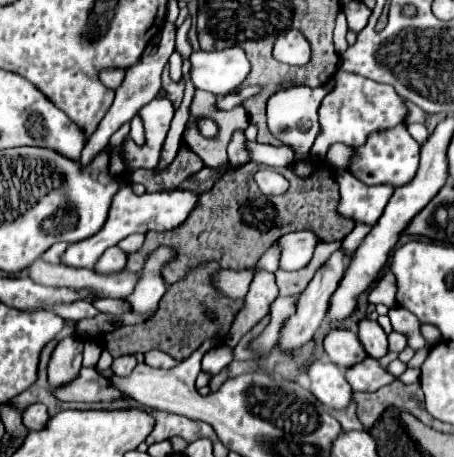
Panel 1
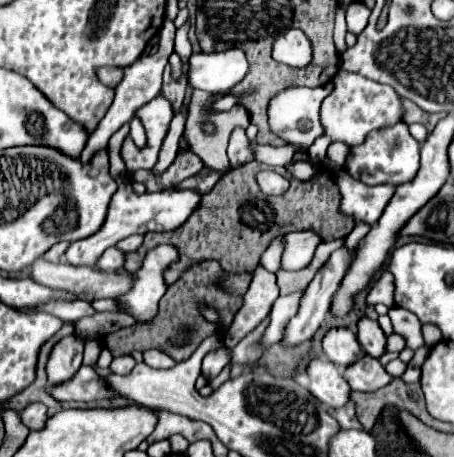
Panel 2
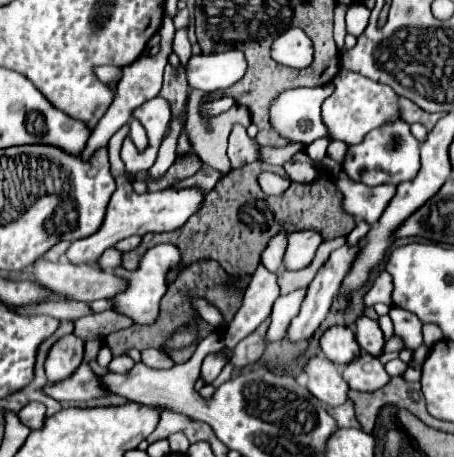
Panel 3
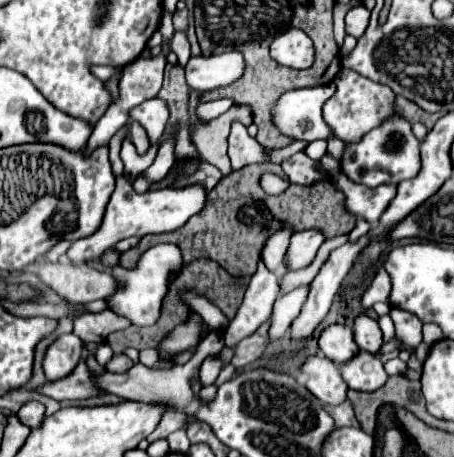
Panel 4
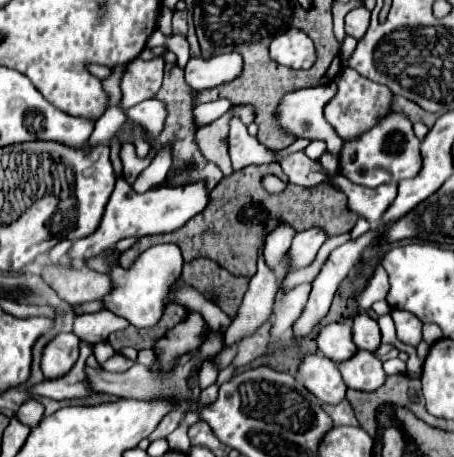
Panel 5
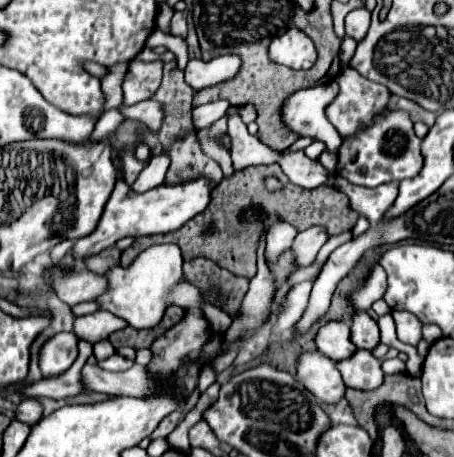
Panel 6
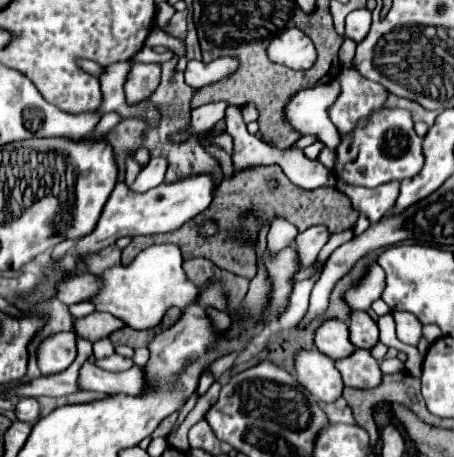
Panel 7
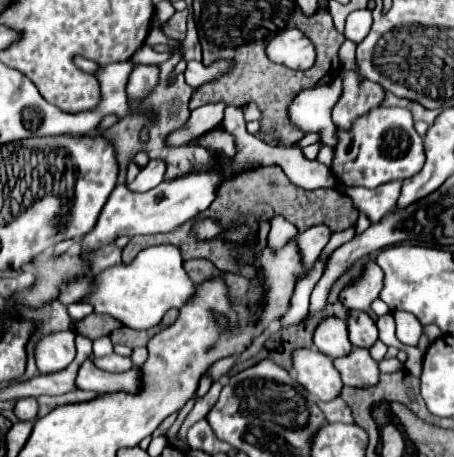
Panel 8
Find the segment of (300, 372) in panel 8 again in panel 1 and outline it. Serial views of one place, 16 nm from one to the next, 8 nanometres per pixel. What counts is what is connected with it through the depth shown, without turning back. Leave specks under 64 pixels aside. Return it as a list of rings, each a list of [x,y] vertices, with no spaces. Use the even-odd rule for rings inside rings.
[[[312,360],[308,366],[310,392],[328,408],[340,410],[352,400],[352,388],[344,380],[344,370],[332,362]]]

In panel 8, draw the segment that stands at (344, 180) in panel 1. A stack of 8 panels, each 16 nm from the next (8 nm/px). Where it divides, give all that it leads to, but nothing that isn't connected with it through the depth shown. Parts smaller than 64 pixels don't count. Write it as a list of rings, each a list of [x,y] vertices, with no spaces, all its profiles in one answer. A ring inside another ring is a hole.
[[[396,180],[392,184],[382,184],[380,188],[346,188],[344,184],[340,184],[340,190],[344,190],[354,206],[358,208],[358,212],[366,214],[370,218],[372,224],[380,222],[398,202],[400,196],[400,184],[402,180]]]

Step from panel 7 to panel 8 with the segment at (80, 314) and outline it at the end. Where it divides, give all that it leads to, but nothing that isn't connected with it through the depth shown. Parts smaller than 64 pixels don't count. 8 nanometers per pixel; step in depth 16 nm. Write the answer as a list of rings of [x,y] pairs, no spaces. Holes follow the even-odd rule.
[[[80,302],[68,304],[66,308],[68,308],[68,314],[70,314],[70,318],[72,318],[74,322],[78,322],[78,320],[82,320],[82,318],[86,318],[86,316],[90,316],[90,314],[94,312],[88,304],[80,304]]]

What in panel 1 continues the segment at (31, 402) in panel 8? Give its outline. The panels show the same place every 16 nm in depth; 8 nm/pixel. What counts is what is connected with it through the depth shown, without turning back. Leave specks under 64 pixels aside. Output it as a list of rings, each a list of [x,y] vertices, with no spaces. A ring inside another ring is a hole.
[[[30,404],[26,410],[22,410],[22,422],[28,430],[40,430],[48,422],[48,412],[44,404]]]

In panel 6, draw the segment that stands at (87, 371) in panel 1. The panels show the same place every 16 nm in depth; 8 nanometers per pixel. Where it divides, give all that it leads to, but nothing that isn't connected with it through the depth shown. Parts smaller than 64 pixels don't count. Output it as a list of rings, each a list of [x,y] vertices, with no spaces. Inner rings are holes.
[[[80,340],[80,344],[78,344],[78,358],[74,360],[72,368],[68,368],[68,372],[62,372],[60,376],[40,378],[40,380],[32,382],[30,386],[18,388],[18,392],[22,396],[32,396],[32,398],[40,398],[40,396],[64,398],[64,396],[72,396],[72,394],[84,392],[84,388],[80,384],[80,370],[84,366],[84,360],[90,358],[90,348],[92,348],[90,342]]]

